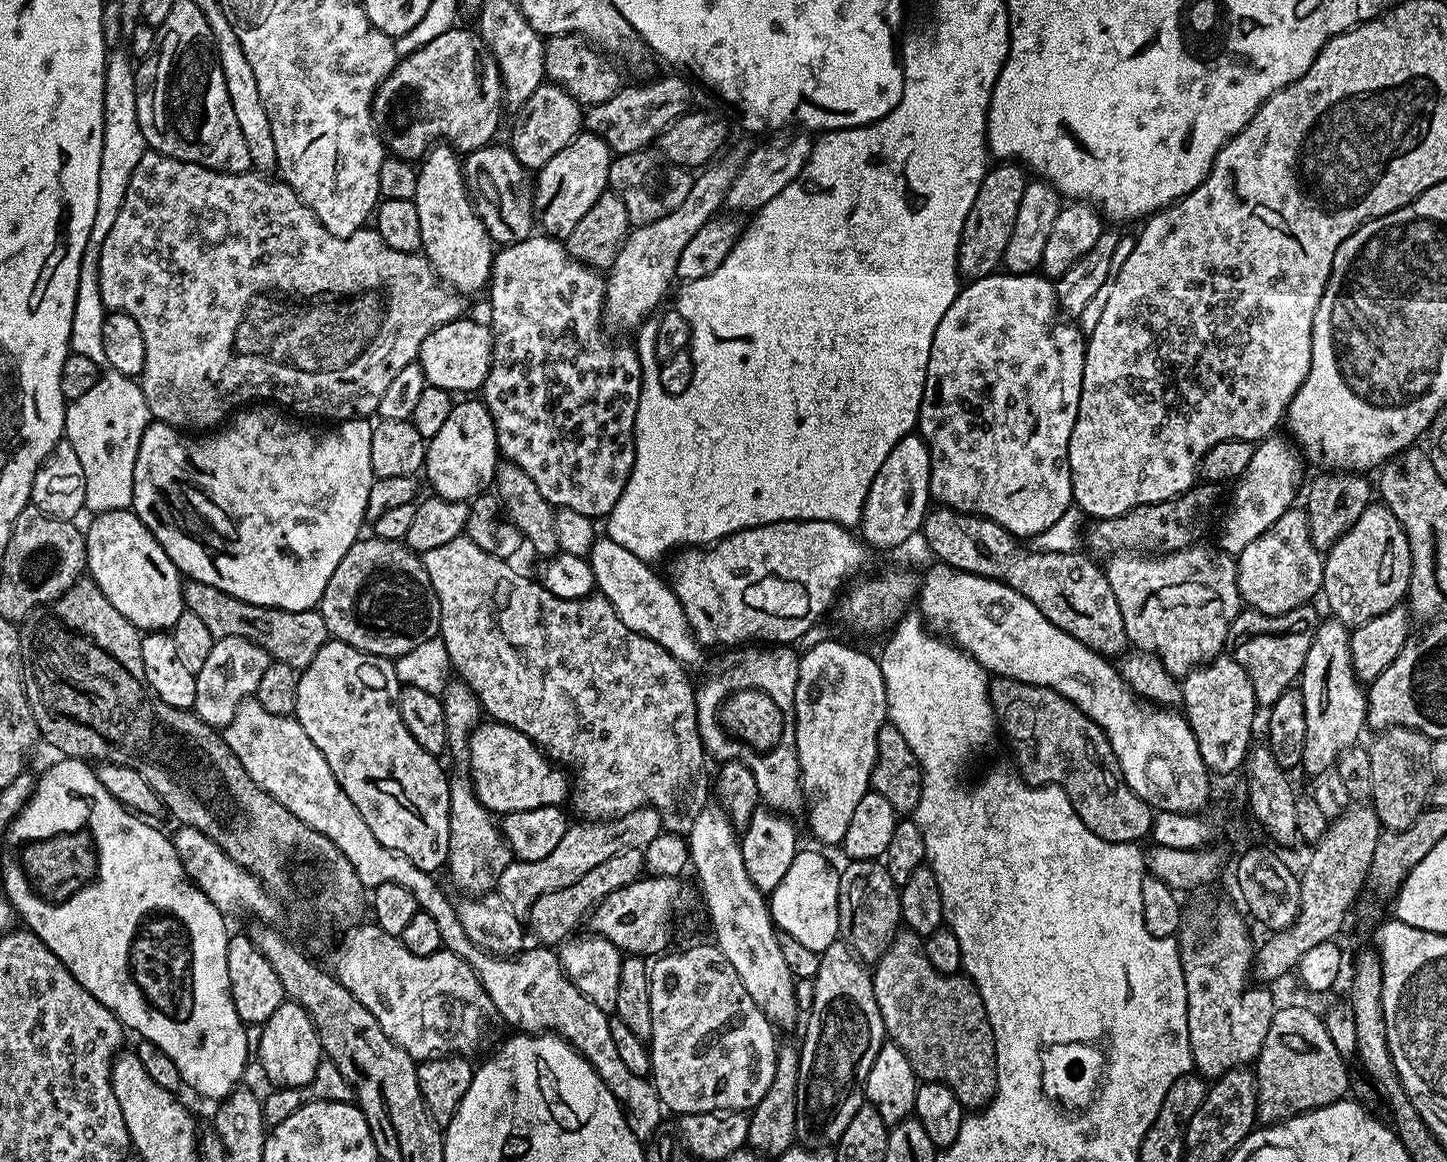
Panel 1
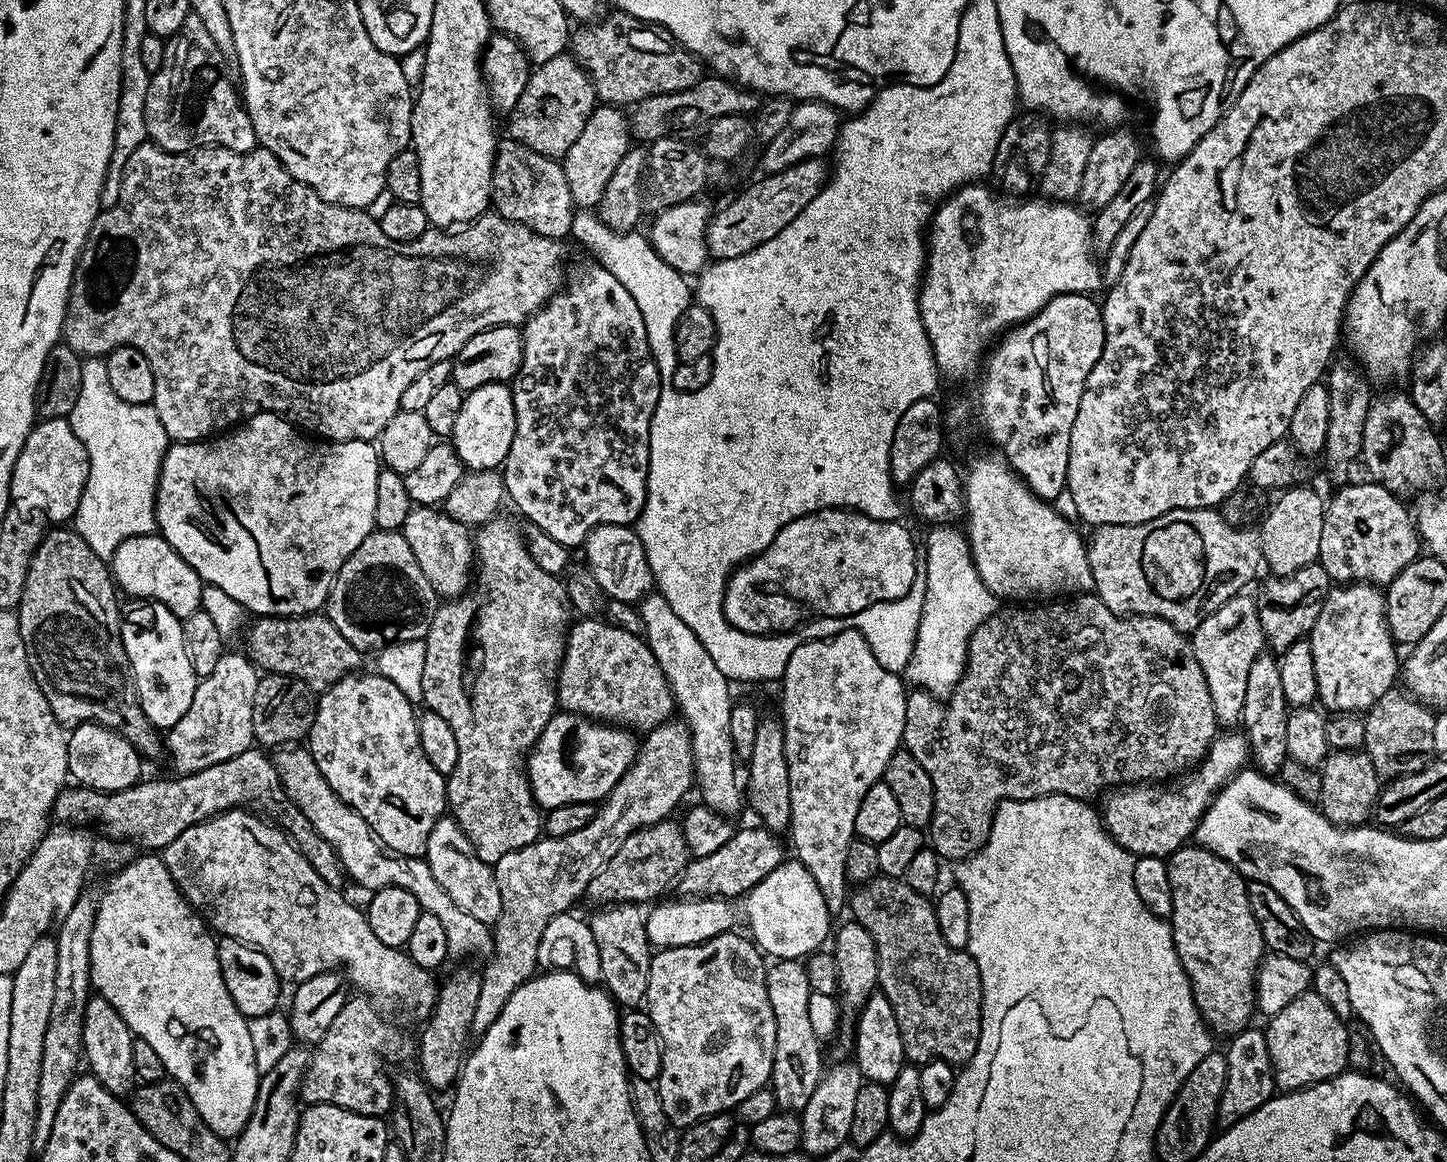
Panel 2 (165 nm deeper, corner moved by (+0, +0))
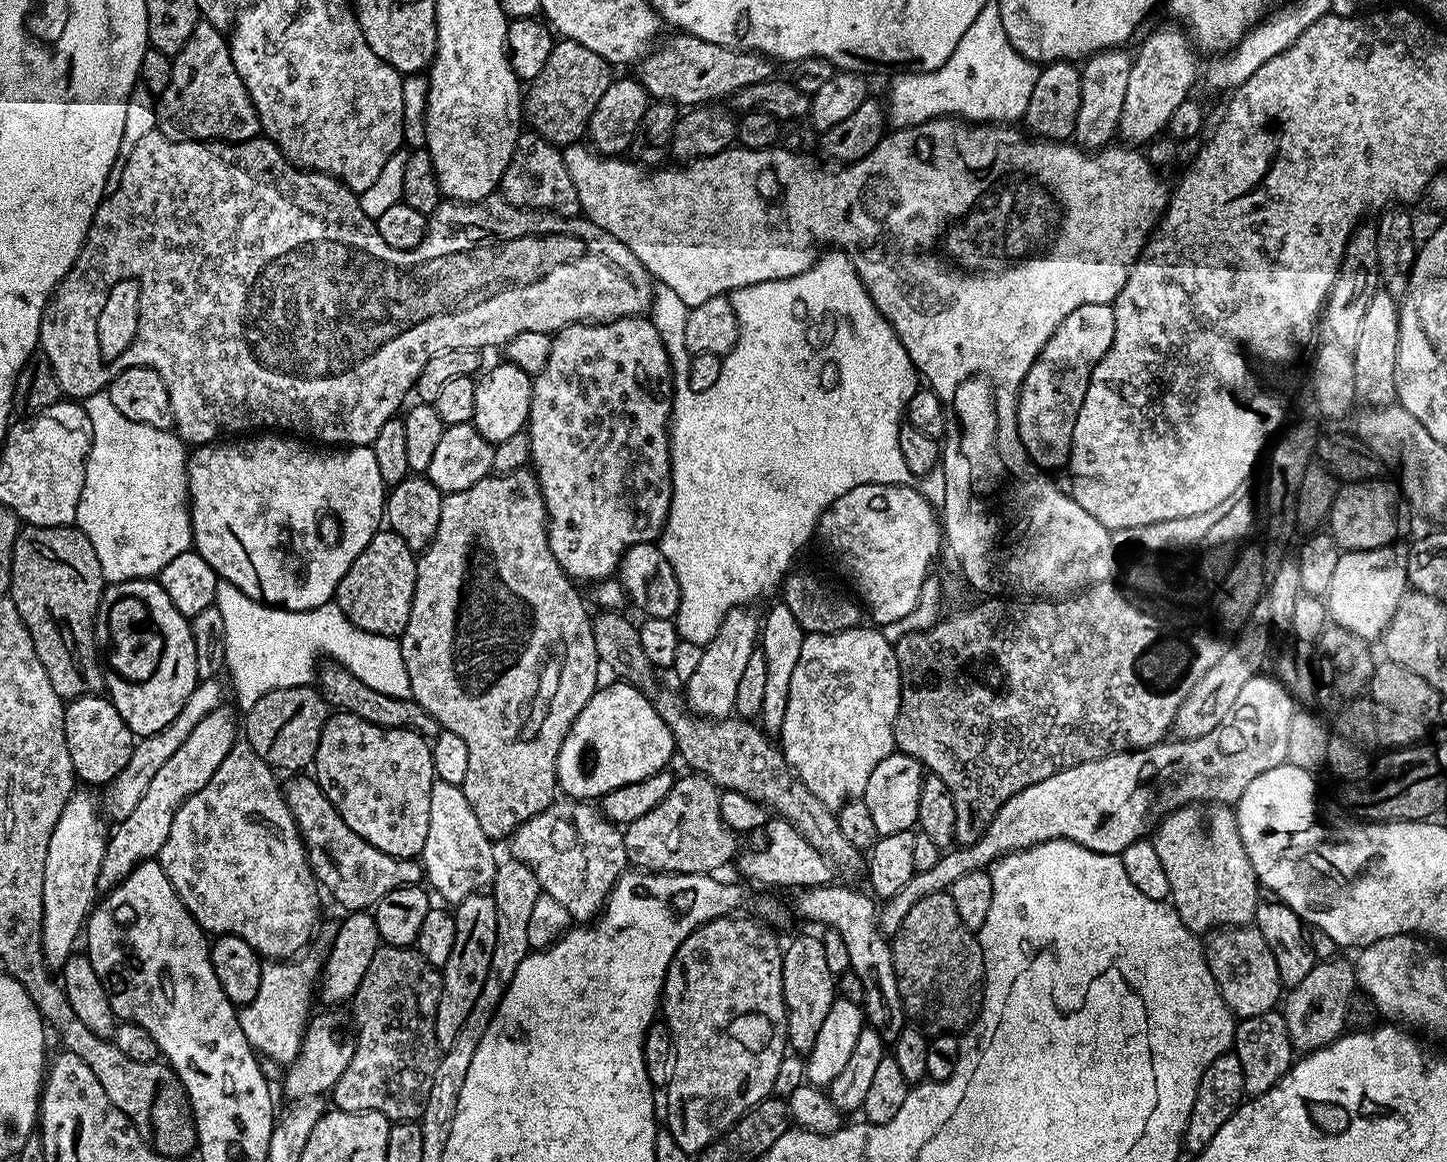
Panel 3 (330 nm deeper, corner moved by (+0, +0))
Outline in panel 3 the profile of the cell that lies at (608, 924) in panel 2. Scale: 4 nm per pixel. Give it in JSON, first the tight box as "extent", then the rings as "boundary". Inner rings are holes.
{"extent":[510,800,629,922],"boundary":[[[553,800],[546,810],[516,829],[510,843],[511,859],[532,865],[543,895],[562,902],[569,917],[580,920],[576,922],[592,922],[603,913],[608,895],[629,867],[623,831],[586,800]]]}

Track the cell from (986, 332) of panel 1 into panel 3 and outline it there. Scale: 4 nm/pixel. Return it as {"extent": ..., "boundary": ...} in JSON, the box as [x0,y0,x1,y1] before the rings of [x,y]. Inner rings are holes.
{"extent":[1016,304,1114,470],"boundary":[[[1083,304],[1078,310],[1063,313],[1058,330],[1046,342],[1038,358],[1030,366],[1020,387],[1020,397],[1016,407],[1016,425],[1020,440],[1028,452],[1028,458],[1041,470],[1048,468],[1063,469],[1072,451],[1072,421],[1086,394],[1092,367],[1110,350],[1114,342],[1114,310],[1112,304]]]}

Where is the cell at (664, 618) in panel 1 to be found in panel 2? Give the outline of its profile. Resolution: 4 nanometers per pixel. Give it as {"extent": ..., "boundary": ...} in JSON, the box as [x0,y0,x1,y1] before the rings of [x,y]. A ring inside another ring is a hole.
{"extent":[638,594,742,817],"boundary":[[[649,594],[640,601],[638,607],[644,627],[643,639],[660,663],[662,674],[672,691],[675,707],[688,726],[692,739],[694,784],[698,792],[700,788],[699,799],[719,816],[735,817],[740,804],[742,808],[742,784],[736,781],[738,761],[730,738],[730,714],[734,703],[732,692],[728,689],[731,688],[730,682],[710,659],[710,654],[706,654],[706,646],[698,642],[690,626],[686,626],[686,622],[674,614],[666,598]]]}

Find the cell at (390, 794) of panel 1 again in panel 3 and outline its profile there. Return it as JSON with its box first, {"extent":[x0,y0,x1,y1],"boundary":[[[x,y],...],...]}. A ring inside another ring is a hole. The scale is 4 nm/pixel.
{"extent":[314,710,434,860],"boundary":[[[340,710],[335,714],[329,715],[326,726],[322,730],[322,738],[318,742],[318,750],[314,761],[315,768],[314,778],[319,782],[320,789],[324,791],[326,798],[330,798],[330,802],[338,810],[338,814],[342,814],[346,826],[350,826],[350,830],[354,830],[354,834],[366,838],[366,842],[370,842],[370,846],[374,846],[391,856],[399,856],[401,860],[410,860],[419,857],[423,853],[424,843],[426,842],[426,830],[430,826],[430,790],[434,783],[432,746],[425,737],[419,736],[413,728],[383,728],[358,718],[352,712]]]}

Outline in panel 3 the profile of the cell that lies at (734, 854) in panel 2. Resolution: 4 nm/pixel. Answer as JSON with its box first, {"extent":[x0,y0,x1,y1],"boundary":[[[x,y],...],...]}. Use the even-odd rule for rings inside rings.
{"extent":[738,818,834,888],"boundary":[[[779,818],[769,819],[766,825],[768,844],[761,846],[757,852],[741,851],[738,856],[740,872],[748,880],[757,880],[760,884],[769,884],[772,888],[816,888],[820,884],[833,883],[834,866],[803,834],[790,822]]]}

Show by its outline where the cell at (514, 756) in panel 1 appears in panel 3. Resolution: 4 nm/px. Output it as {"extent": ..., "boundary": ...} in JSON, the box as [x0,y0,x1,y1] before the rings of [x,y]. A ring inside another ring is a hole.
{"extent":[556,684,676,802],"boundary":[[[608,684],[605,688],[604,685],[597,687],[590,702],[582,706],[582,714],[578,714],[578,718],[568,728],[556,759],[556,782],[565,797],[592,802],[603,798],[610,790],[618,790],[618,786],[642,782],[669,767],[672,756],[674,760],[676,743],[666,722],[662,722],[655,703],[644,696],[647,695],[633,684]]]}

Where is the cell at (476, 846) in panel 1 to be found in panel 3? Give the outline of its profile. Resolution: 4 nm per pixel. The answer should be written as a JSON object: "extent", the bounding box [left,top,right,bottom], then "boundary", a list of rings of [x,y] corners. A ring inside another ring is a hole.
{"extent":[398,467,598,842],"boundary":[[[527,467],[520,468],[516,472],[489,474],[484,479],[474,482],[469,488],[447,493],[440,502],[436,533],[427,541],[426,547],[428,549],[421,556],[419,553],[416,560],[416,585],[412,588],[410,618],[398,636],[402,662],[410,678],[410,696],[440,723],[443,731],[458,734],[458,738],[466,741],[466,747],[470,749],[470,770],[466,774],[466,782],[462,785],[466,802],[470,802],[474,818],[478,818],[478,826],[482,826],[489,840],[499,842],[503,836],[504,839],[511,837],[516,829],[521,828],[542,810],[546,810],[552,805],[553,800],[557,799],[558,750],[562,746],[564,735],[568,733],[568,728],[578,718],[578,714],[582,714],[582,706],[590,702],[598,687],[596,681],[598,661],[592,633],[592,616],[590,611],[588,612],[589,605],[585,597],[583,595],[580,597],[579,590],[572,585],[575,583],[561,568],[556,556],[550,550],[540,483]]]}

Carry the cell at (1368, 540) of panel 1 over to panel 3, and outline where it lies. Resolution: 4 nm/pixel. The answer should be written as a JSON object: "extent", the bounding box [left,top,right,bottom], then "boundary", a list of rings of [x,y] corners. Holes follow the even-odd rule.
{"extent":[1326,478,1398,552],"boundary":[[[1373,478],[1371,480],[1361,480],[1359,482],[1348,482],[1343,485],[1337,491],[1336,497],[1332,500],[1332,509],[1328,511],[1328,515],[1326,517],[1326,525],[1328,524],[1327,531],[1332,535],[1334,538],[1334,542],[1336,543],[1337,548],[1341,550],[1347,550],[1349,552],[1353,552],[1354,550],[1372,550],[1374,548],[1382,548],[1388,545],[1391,545],[1393,543],[1392,540],[1396,536],[1396,496],[1398,500],[1398,492],[1395,487],[1392,488],[1388,484],[1383,484],[1383,479],[1380,478]]]}

